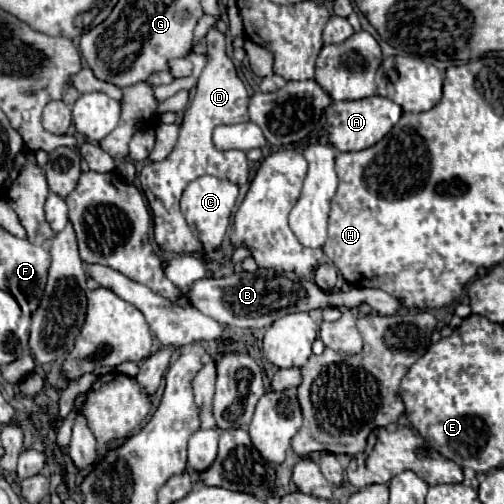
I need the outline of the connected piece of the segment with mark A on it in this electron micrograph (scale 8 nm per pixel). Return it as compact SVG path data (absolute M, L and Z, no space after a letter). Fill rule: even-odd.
M372 95L358 101L334 101L326 109L326 121L328 121L328 141L338 151L362 151L378 143L400 119L402 109L392 103L388 97Z

